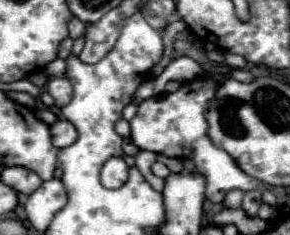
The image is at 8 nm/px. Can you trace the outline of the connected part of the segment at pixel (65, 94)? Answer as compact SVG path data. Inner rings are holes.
M51 77L45 89L55 99L57 107L63 107L71 101L71 81L67 77Z

